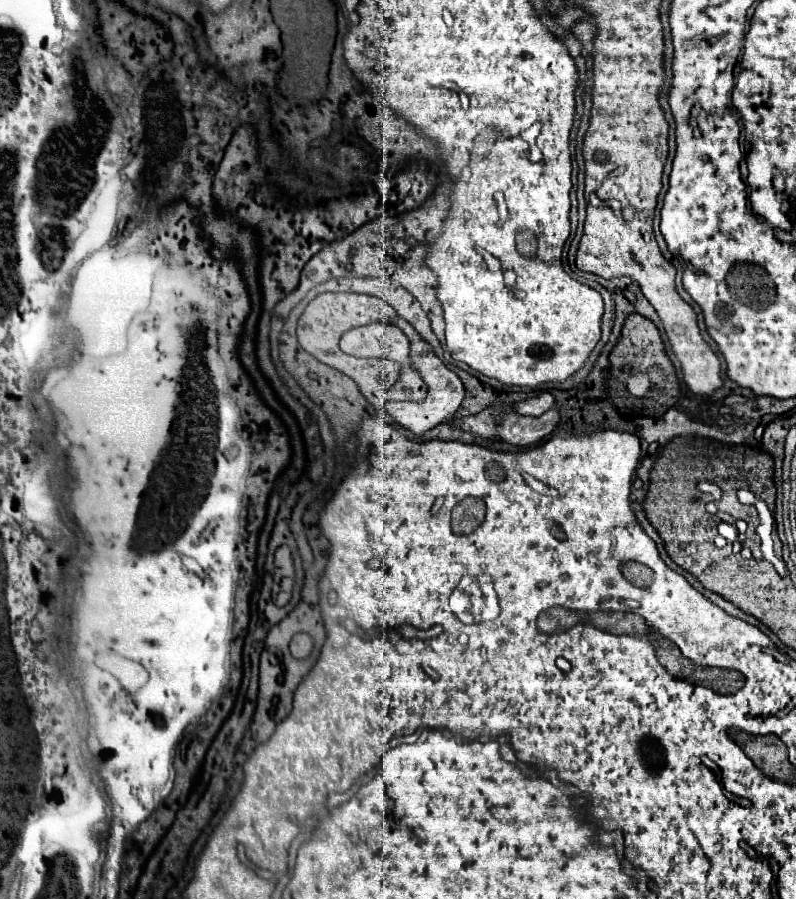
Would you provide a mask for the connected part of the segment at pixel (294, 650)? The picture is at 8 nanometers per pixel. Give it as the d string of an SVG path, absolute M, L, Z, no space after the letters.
M298 633L298 635L292 637L292 641L290 641L290 653L292 653L292 657L304 659L304 657L310 655L310 651L312 651L312 639L310 639L310 635Z

